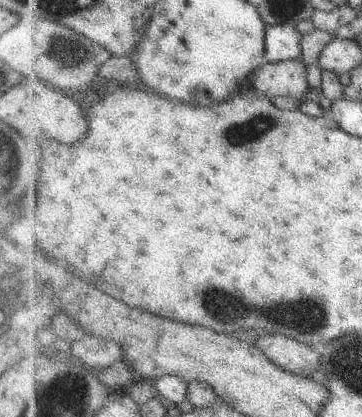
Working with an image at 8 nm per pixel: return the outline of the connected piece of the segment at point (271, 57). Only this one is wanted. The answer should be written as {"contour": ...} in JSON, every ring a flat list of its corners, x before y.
{"contour":[[293,25,268,26,264,67,271,63,302,58,302,34]]}

